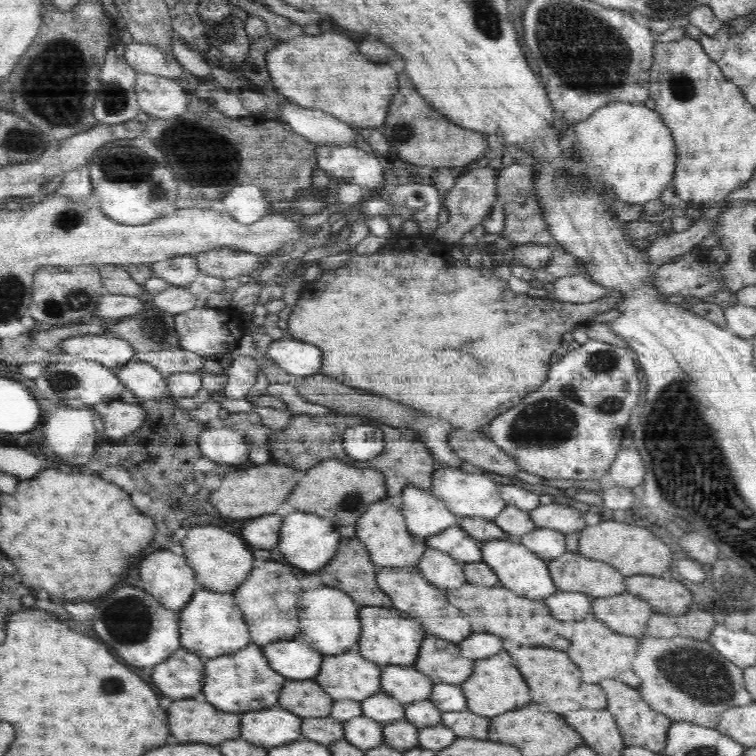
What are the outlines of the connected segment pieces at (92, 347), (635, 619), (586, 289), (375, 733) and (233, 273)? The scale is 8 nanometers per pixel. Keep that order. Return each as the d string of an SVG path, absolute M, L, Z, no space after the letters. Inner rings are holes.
M107 333L74 336L61 340L58 350L115 369L132 361L136 352L126 339L109 336Z
M629 593L594 599L591 612L614 632L637 638L645 633L649 618L654 614L649 602Z
M582 274L580 276L566 276L558 278L554 285L553 292L556 298L564 302L586 304L608 296L606 289L598 285L596 281Z
M364 715L344 722L344 738L356 748L368 750L382 744L382 724Z
M212 248L195 256L201 274L218 278L255 275L263 266L256 254L230 248Z

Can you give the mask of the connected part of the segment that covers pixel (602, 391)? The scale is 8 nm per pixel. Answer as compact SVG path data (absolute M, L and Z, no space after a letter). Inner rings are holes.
M588 339L578 349L557 357L540 388L530 391L518 406L506 410L506 414L494 418L494 422L488 426L490 432L484 434L488 434L520 470L531 475L554 480L598 481L609 473L620 450L624 426L628 424L634 406L640 403L640 398L644 398L640 392L642 388L637 377L638 370L636 356L630 349Z

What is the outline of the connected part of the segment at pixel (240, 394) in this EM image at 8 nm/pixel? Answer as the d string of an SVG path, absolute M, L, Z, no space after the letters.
M237 357L231 366L225 370L225 374L228 375L228 382L221 394L230 400L245 399L250 388L256 384L258 370L258 365L255 364L254 359Z

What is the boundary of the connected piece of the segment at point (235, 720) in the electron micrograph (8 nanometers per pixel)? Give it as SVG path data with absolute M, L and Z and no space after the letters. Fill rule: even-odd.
M192 698L176 700L166 710L170 722L170 734L178 742L206 742L218 744L222 740L238 738L240 718L236 714L220 712L208 702L196 702Z

